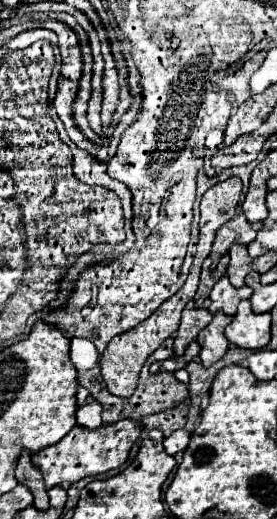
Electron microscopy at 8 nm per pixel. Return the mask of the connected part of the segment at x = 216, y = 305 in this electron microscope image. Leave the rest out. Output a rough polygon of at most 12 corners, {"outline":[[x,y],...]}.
{"outline":[[227,276],[211,290],[209,312],[235,316],[251,288],[235,290]]}

